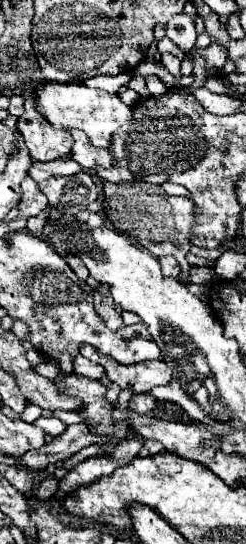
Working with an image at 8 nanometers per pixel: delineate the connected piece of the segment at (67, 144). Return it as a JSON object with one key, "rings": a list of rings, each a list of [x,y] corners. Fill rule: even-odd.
{"rings":[[[35,97],[25,99],[25,113],[17,121],[25,145],[29,147],[33,161],[53,161],[71,155],[71,135],[67,129],[55,129],[35,111]]]}

